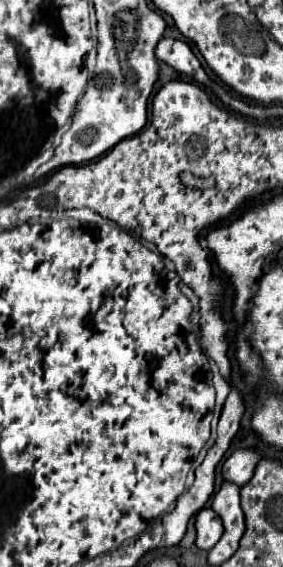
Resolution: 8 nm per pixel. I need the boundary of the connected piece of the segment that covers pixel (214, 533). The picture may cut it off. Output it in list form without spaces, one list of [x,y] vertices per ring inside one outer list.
[[[204,507],[196,515],[196,531],[198,531],[196,545],[200,549],[212,549],[218,543],[218,539],[222,537],[224,527],[222,527],[220,517],[210,507]]]

